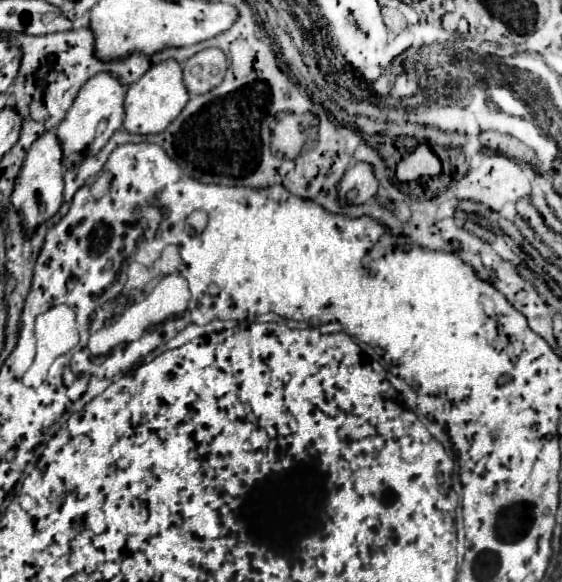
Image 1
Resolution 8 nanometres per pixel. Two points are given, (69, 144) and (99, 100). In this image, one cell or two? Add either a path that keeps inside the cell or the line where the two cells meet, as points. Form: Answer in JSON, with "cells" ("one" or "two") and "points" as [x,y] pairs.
{"cells":"one","points":[[99,101]]}

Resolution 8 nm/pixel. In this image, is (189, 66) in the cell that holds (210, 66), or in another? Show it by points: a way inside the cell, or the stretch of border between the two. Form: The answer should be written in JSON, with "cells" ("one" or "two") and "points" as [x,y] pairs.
{"cells":"one","points":[[206,70]]}

